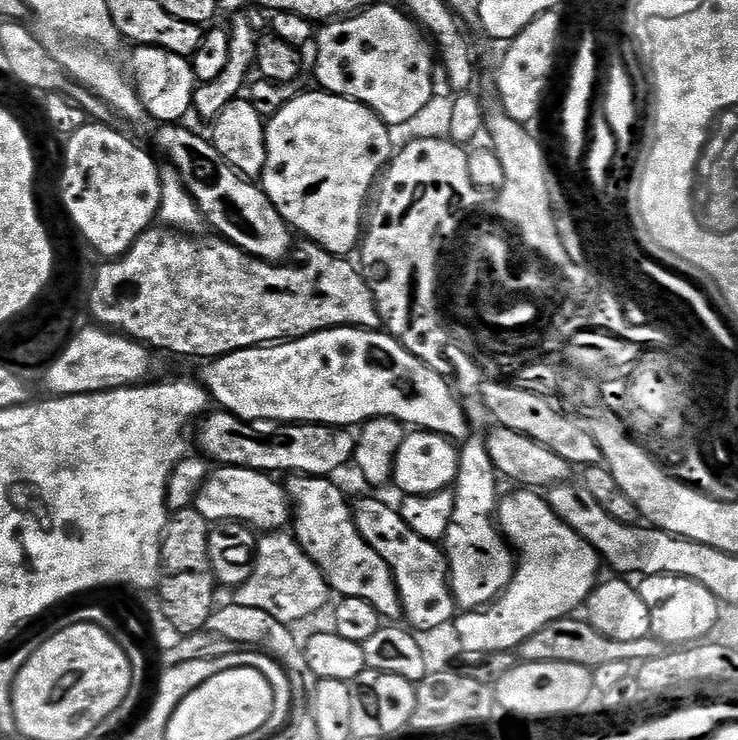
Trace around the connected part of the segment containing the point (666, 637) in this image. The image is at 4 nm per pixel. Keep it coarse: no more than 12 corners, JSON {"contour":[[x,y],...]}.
{"contour":[[645,576],[651,636],[666,646],[709,639],[720,599],[702,582]]}

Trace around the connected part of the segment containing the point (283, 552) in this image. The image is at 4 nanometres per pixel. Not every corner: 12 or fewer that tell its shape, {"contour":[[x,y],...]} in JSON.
{"contour":[[295,535],[257,539],[238,606],[290,626],[329,607],[320,567]]}

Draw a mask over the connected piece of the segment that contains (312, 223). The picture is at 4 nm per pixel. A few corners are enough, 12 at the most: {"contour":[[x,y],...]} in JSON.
{"contour":[[301,91],[267,121],[262,187],[347,257],[394,155],[366,105]]}

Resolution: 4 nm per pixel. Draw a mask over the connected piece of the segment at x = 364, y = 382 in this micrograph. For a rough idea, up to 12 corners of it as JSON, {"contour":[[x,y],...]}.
{"contour":[[327,328],[203,365],[245,422],[453,442],[461,397],[384,330]]}

